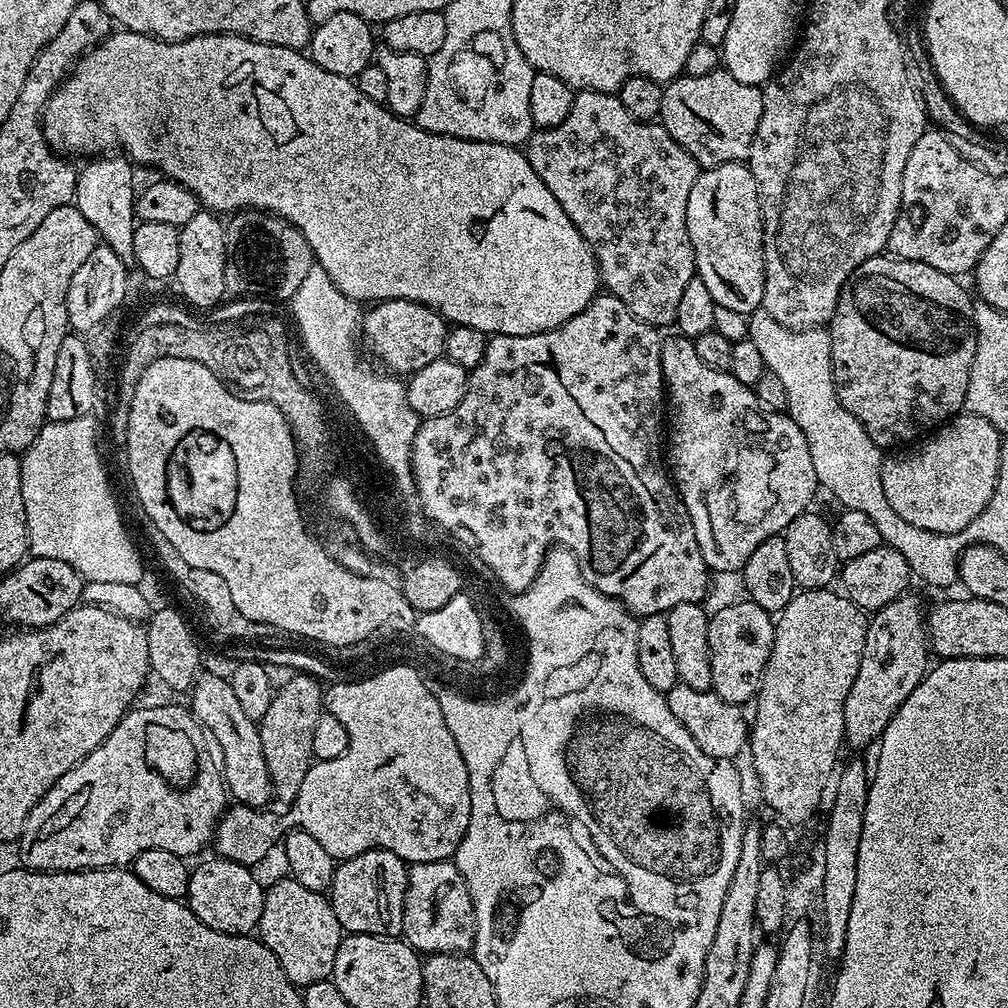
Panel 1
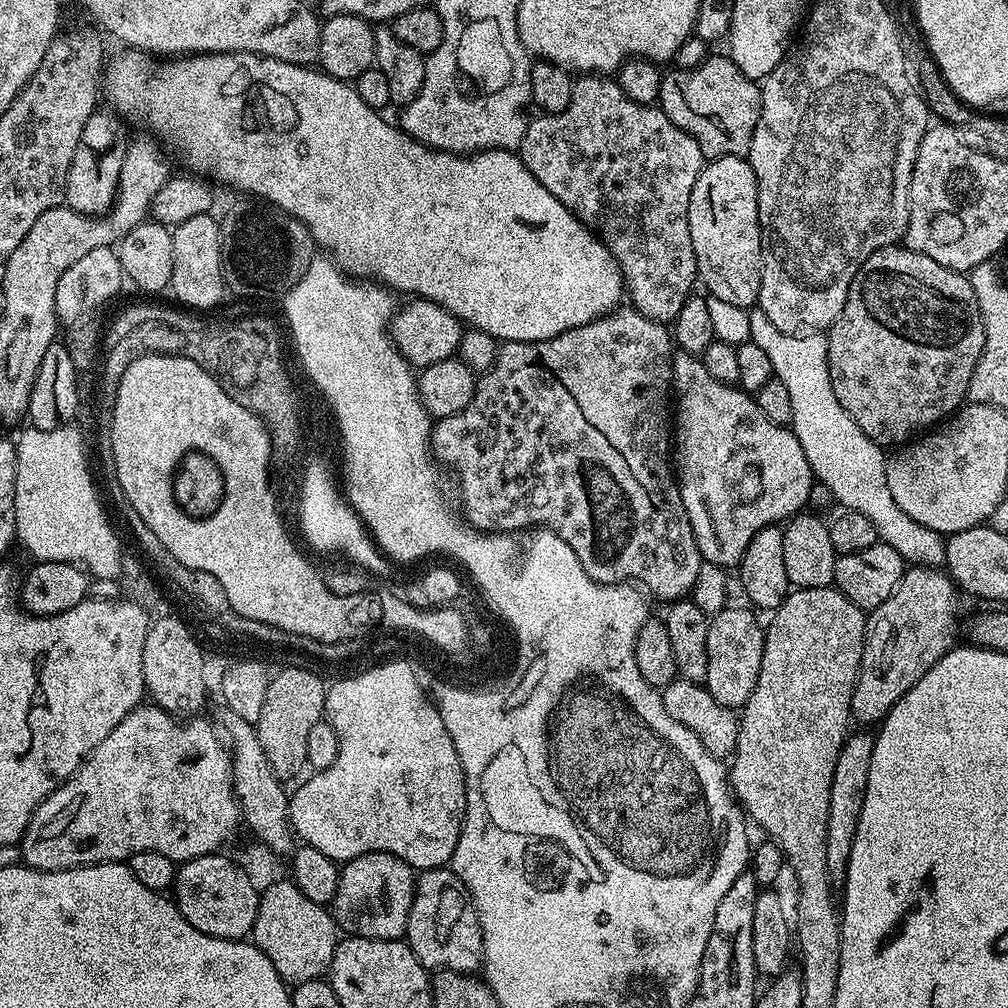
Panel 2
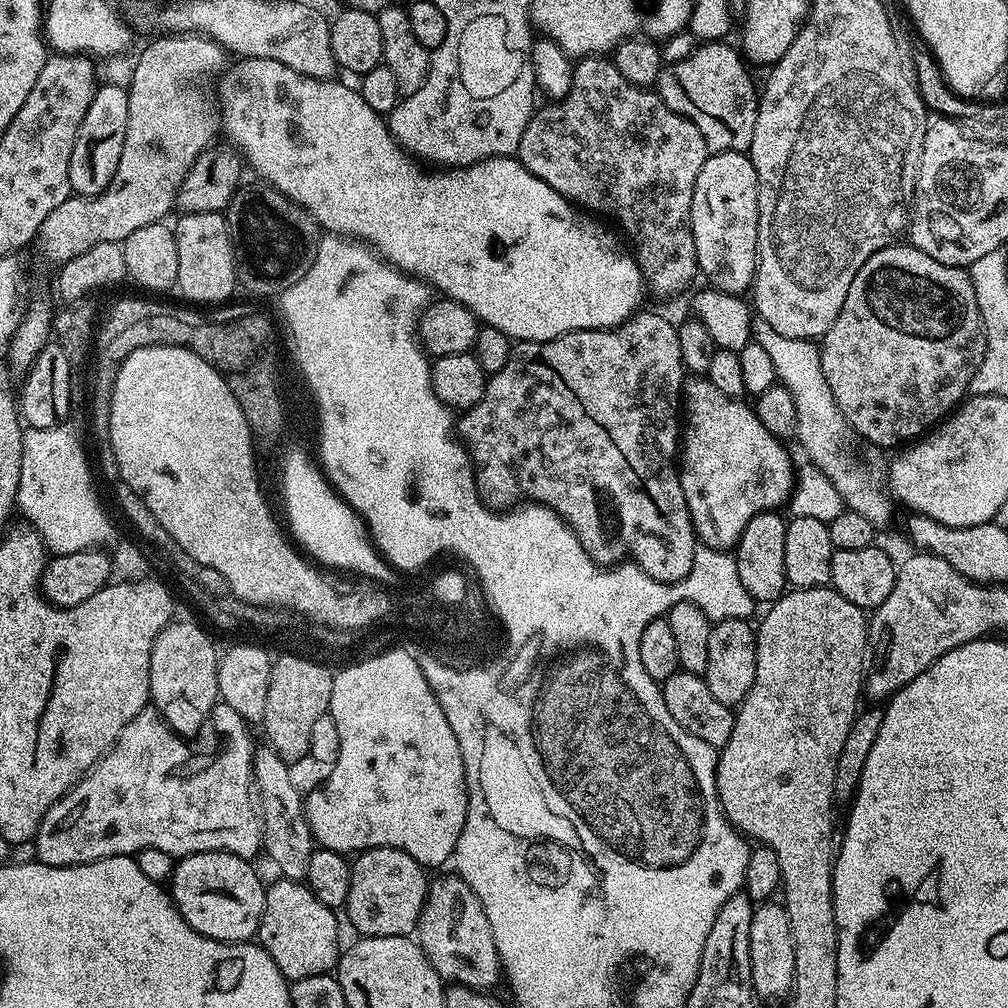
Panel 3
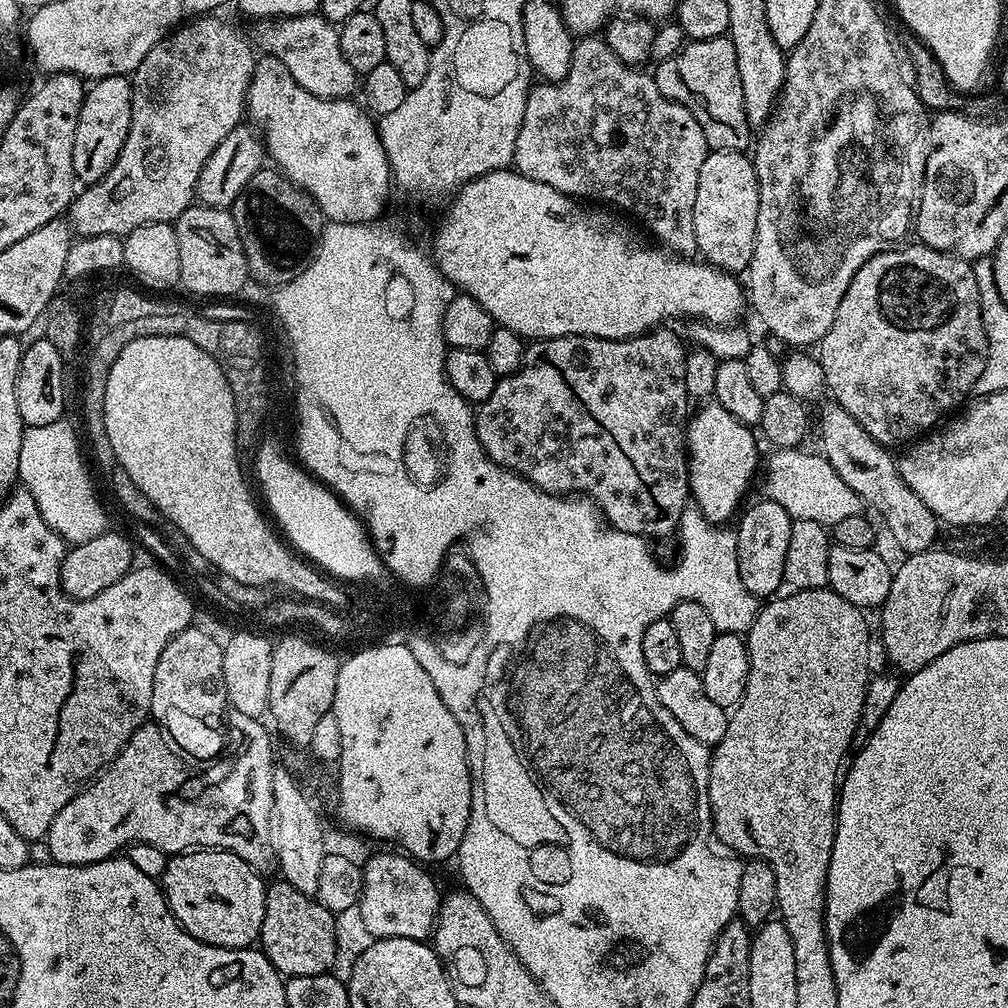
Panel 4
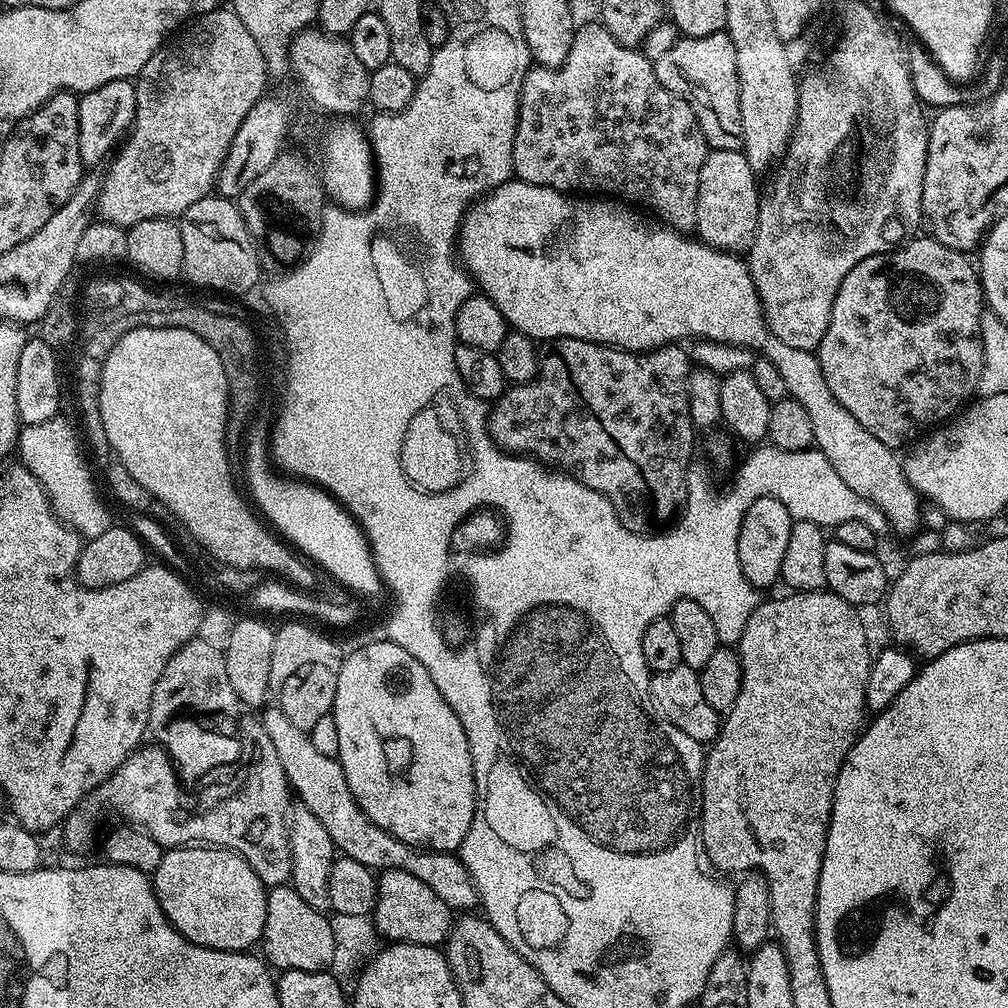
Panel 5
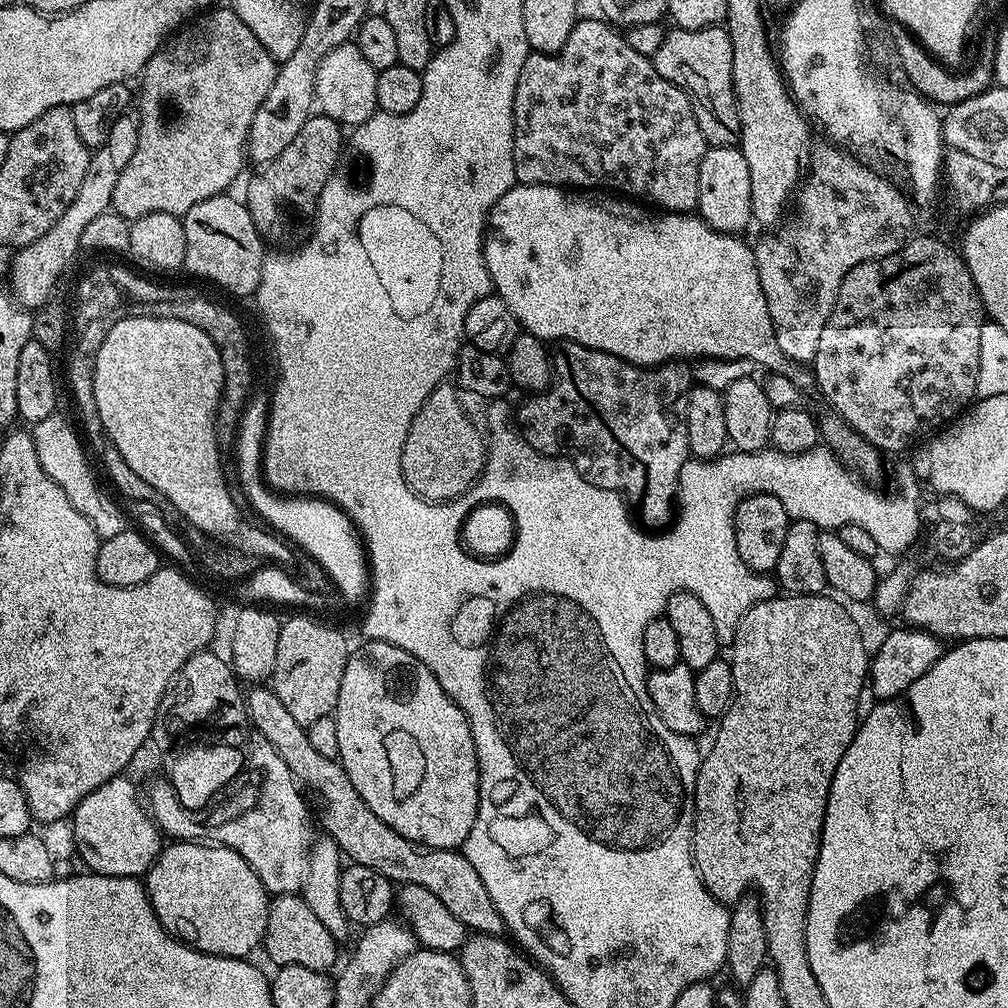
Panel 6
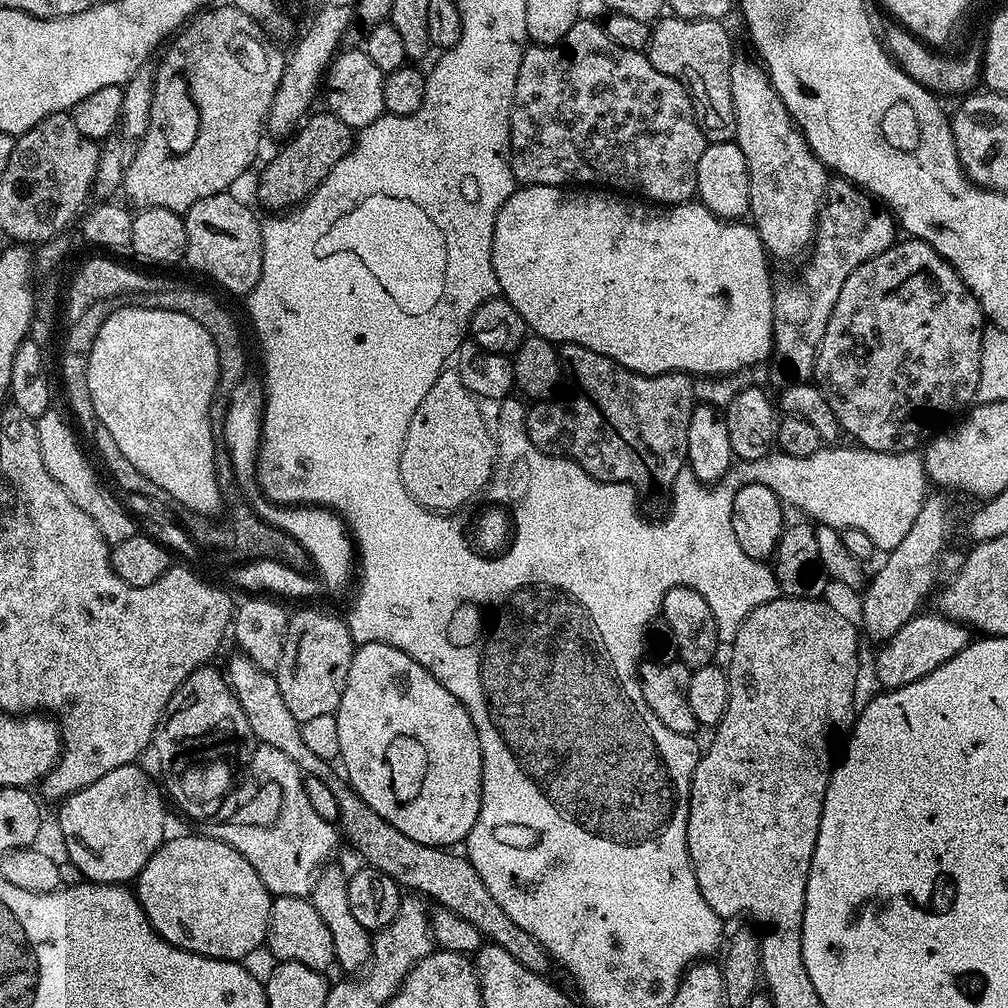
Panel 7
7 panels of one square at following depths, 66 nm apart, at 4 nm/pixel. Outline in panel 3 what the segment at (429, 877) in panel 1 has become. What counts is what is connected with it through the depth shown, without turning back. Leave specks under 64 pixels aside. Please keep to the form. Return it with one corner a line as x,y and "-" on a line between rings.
458,874
440,876
428,885
428,897
420,915
420,921
414,933
420,949
428,956
440,979
452,984
461,984
477,990
492,990
502,980
502,965
498,946
494,946
494,934
490,930
490,922
486,922
486,910
482,910
482,902
470,890
470,886

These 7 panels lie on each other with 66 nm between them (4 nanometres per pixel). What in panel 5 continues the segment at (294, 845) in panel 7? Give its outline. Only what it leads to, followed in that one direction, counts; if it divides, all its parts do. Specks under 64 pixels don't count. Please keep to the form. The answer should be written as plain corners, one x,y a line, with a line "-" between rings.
247,714
241,715
238,720
238,740
240,758
235,765
233,774
229,780
221,784
212,784
209,788
201,790
197,796
191,796
183,788
178,769
173,759
160,746
147,748
141,746
118,766
118,770
109,780
99,784
92,791
91,796
84,801
81,807
72,811
62,825
64,832
64,844
72,852
84,852
92,844
96,836
96,819
100,811
108,807
110,811
117,812
121,821
135,826
141,832
145,832
161,848
182,848
185,846
215,846
229,848
245,860
258,874
258,878
268,888
278,888
287,885
292,879
292,855
290,854
290,842
288,841
288,826
290,823
290,785
286,774
282,770
282,762
278,762
278,750
274,750
274,742
270,742
270,734
266,734
263,719

